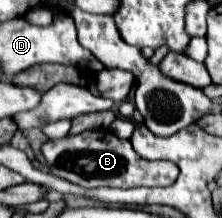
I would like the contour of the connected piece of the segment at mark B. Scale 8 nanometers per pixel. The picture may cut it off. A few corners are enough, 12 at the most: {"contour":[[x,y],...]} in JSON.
{"contour":[[107,129],[47,141],[49,173],[81,187],[167,187],[145,161]]}

